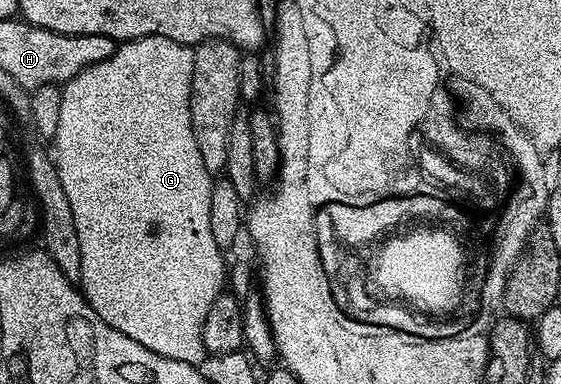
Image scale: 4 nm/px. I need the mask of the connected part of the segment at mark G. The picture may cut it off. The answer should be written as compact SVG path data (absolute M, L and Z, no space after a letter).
M150 35L140 39L128 39L116 46L107 60L93 64L77 73L62 88L61 117L53 140L53 160L60 175L61 186L69 199L80 246L80 275L83 297L91 308L113 329L145 345L166 359L176 359L196 365L203 362L205 350L202 329L206 314L214 299L225 287L225 251L213 241L213 229L209 226L209 197L211 196L212 172L205 169L201 153L197 149L197 137L193 137L193 125L189 117L189 97L193 81L195 52L186 43L178 43L169 37Z

